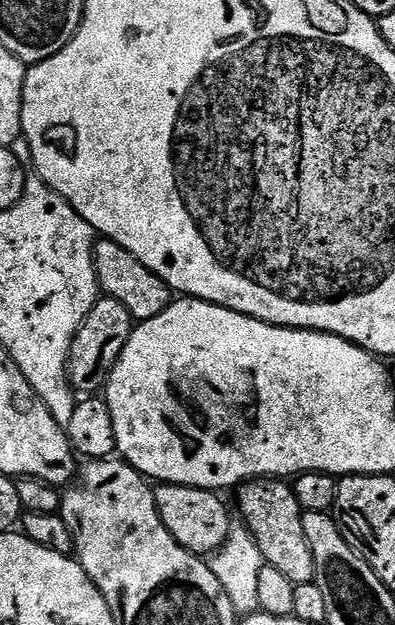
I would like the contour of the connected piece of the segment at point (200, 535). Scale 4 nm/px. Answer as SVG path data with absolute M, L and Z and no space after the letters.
M165 483L155 488L156 508L178 545L201 557L211 556L228 539L228 532L234 526L234 520L228 516L228 507L214 491L183 487L177 483Z

